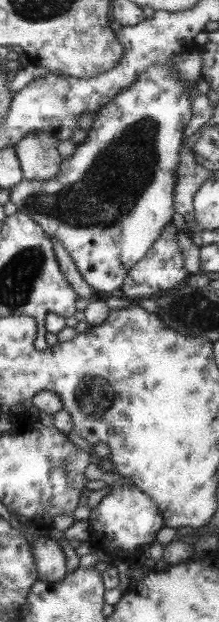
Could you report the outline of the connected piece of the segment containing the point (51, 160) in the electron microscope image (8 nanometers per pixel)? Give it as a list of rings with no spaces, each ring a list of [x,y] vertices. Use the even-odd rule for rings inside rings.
[[[32,132],[18,144],[18,159],[26,179],[46,181],[60,171],[62,158],[56,150],[58,140],[48,132]]]

